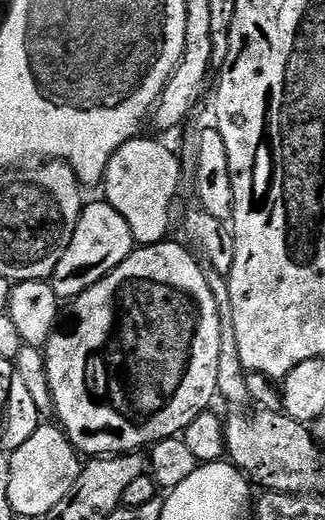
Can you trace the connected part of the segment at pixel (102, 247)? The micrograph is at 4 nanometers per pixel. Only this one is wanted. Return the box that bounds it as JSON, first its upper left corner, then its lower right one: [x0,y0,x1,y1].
[51,200,134,300]

